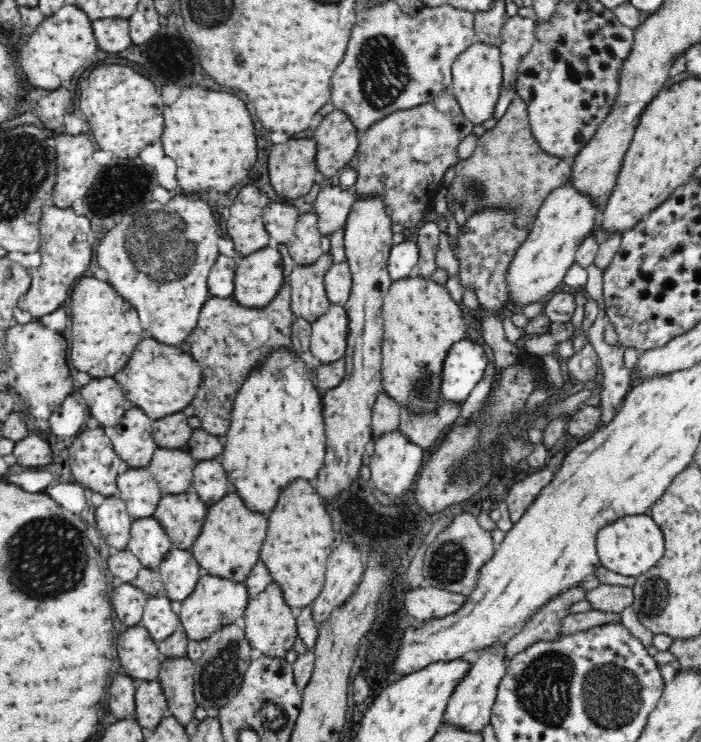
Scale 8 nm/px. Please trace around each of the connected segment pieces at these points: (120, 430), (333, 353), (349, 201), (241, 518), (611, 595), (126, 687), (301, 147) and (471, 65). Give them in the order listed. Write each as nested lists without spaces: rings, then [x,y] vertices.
[[[132,408],[122,416],[122,422],[112,428],[104,427],[116,454],[129,468],[148,468],[154,451],[159,447],[153,439],[152,424],[142,410]]]
[[[331,304],[311,327],[309,349],[321,364],[345,359],[349,320],[343,306]]]
[[[324,182],[324,187],[318,192],[314,203],[315,214],[318,216],[317,227],[322,235],[329,236],[337,229],[345,227],[355,199],[352,191]]]
[[[231,488],[228,496],[208,506],[200,532],[190,551],[202,571],[212,577],[243,584],[258,562],[260,548],[268,532],[268,520],[262,514],[254,514],[252,510],[248,510],[239,494]]]
[[[601,584],[598,588],[587,592],[584,599],[588,599],[592,603],[591,610],[621,613],[625,608],[633,606],[634,588]]]
[[[124,674],[124,676],[114,676],[108,696],[110,696],[110,710],[112,714],[122,720],[128,718],[137,720],[135,717],[135,688],[136,681]]]
[[[288,140],[272,146],[268,158],[270,182],[282,199],[300,198],[310,192],[316,182],[316,142]]]
[[[483,42],[469,46],[452,64],[453,94],[465,118],[475,125],[482,125],[493,118],[503,87],[503,68],[500,49]]]

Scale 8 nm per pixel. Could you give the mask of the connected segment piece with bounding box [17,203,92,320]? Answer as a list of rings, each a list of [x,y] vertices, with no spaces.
[[[49,203],[42,208],[39,225],[41,264],[29,269],[32,277],[30,290],[18,298],[17,304],[20,309],[30,312],[34,320],[58,310],[92,262],[92,242],[88,242],[92,230],[86,216],[76,216],[72,208],[61,209]]]

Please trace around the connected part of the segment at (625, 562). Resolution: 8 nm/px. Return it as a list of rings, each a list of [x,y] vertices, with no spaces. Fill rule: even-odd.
[[[630,515],[598,530],[596,548],[601,564],[606,569],[618,575],[638,578],[664,557],[664,535],[651,516]]]

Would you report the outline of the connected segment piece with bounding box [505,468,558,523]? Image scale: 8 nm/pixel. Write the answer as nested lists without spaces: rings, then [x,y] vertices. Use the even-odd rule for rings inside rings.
[[[541,468],[512,485],[505,502],[513,523],[522,518],[523,513],[534,502],[534,498],[540,494],[540,490],[552,482],[556,472],[558,468]]]

